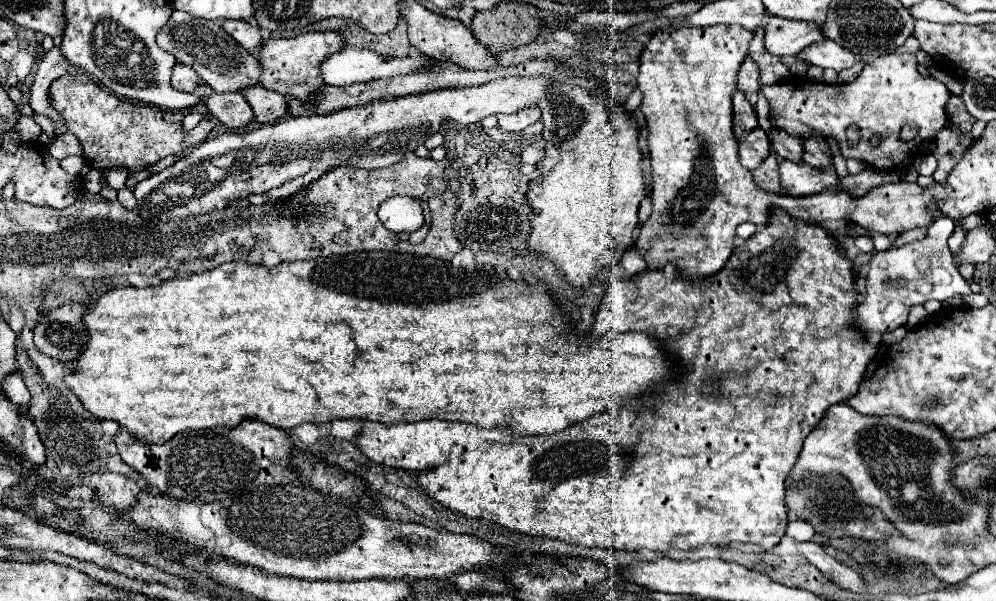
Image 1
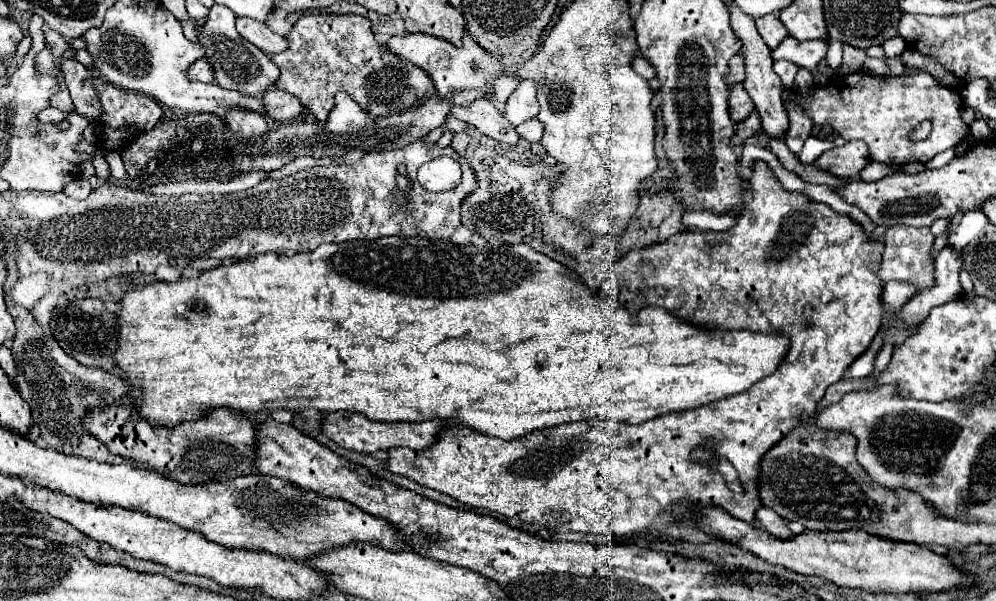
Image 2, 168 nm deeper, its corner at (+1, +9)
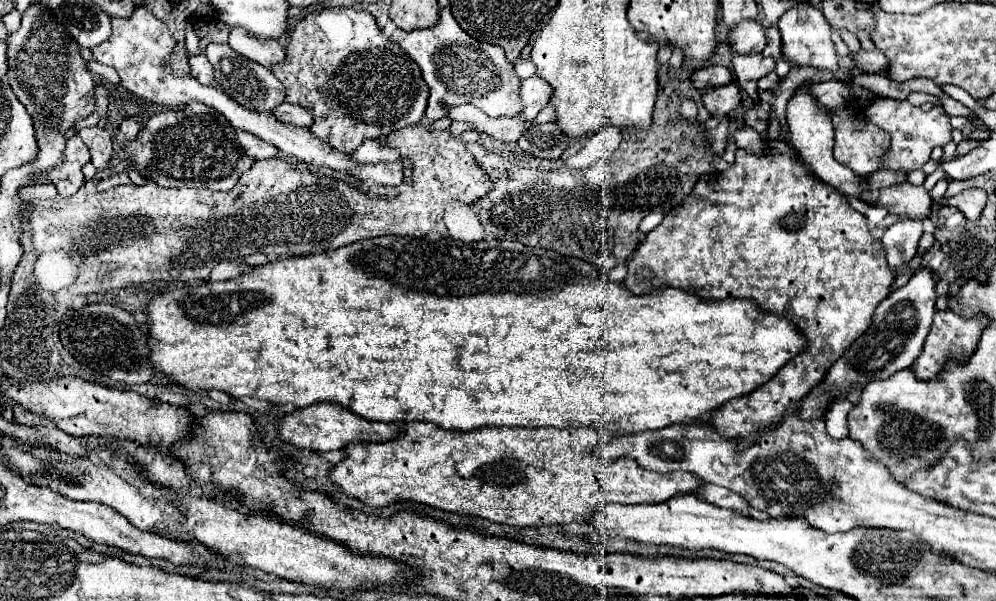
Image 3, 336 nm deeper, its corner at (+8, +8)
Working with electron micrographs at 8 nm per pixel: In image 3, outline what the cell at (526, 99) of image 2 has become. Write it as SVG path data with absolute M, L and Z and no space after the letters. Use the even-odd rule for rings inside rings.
M531 76L523 80L521 100L525 104L525 110L521 112L521 116L527 120L533 120L539 114L539 110L551 102L551 84L547 84L539 76Z

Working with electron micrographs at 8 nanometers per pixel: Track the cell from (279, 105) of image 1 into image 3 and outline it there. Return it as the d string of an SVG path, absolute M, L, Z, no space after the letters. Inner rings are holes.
M287 102L277 106L275 116L285 124L295 124L295 126L301 126L301 128L309 128L313 124L313 116L311 116L311 112L307 112L307 108L293 106L293 104L287 104Z

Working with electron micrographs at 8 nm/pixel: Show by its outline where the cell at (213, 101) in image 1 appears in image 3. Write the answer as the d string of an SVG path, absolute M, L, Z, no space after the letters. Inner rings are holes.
M235 130L235 134L237 134L239 144L243 146L243 150L251 158L255 158L255 160L269 160L269 158L277 158L279 156L279 150L275 146L267 144L265 140L259 140L259 138L255 138L253 134L249 134L245 130Z

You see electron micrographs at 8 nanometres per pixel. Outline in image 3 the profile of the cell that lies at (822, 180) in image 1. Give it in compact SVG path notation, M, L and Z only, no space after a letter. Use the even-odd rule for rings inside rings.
M847 104L841 108L833 110L833 126L835 126L835 160L849 166L853 172L857 172L859 176L869 176L871 172L877 172L883 164L881 158L887 152L891 138L887 136L887 132L883 132L881 128L877 128L875 124L865 124L861 130L857 128L857 120L861 118L861 114L857 110L853 110L855 106Z

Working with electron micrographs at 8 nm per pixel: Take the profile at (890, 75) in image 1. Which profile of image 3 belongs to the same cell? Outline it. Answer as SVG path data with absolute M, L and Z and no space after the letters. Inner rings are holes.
M879 98L871 102L863 112L861 120L873 122L881 130L887 130L891 134L891 148L887 156L883 156L883 168L893 168L893 170L917 170L921 168L929 158L931 150L935 146L945 146L951 142L951 124L949 116L943 114L941 104L933 106L929 112L923 112L921 108L909 104L907 100L891 100L891 98Z

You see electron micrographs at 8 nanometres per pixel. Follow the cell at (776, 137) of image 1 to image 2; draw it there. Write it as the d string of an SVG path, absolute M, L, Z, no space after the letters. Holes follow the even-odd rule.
M728 1L730 5L730 25L734 27L736 35L742 39L742 55L746 59L746 81L744 81L744 87L748 91L748 95L752 97L754 105L756 105L756 111L762 119L762 131L772 137L772 139L782 139L788 131L788 111L784 107L784 99L782 99L782 93L784 93L784 85L780 81L780 77L774 73L772 69L772 59L770 59L770 49L768 45L762 41L762 37L758 35L756 31L756 23L750 15L746 15L744 11L740 11L732 1Z

